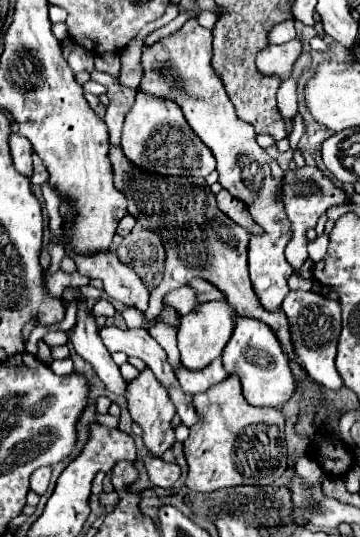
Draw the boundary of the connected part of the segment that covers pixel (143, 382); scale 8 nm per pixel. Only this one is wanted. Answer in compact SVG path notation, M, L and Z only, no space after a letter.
M145 368L139 374L139 378L127 382L125 398L127 398L129 414L131 414L133 422L139 424L141 430L143 430L143 444L147 446L147 450L153 456L165 454L175 444L175 430L171 428L171 420L175 416L175 406L173 406L173 402L169 400L167 392L163 390L163 386L157 382L157 378L153 376L153 372L149 368Z

